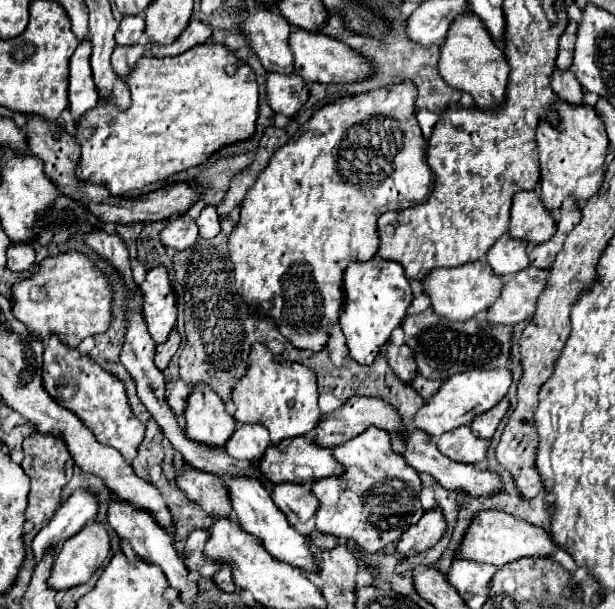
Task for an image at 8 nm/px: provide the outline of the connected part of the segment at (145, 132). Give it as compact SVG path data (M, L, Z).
M202 43L202 45L194 45L190 51L186 51L184 55L176 55L176 57L142 57L136 65L136 69L132 69L128 75L120 77L128 89L130 89L130 95L132 95L132 103L128 109L118 109L116 103L110 99L110 97L100 97L96 107L94 109L88 109L80 121L76 123L76 139L80 142L82 147L82 153L80 153L80 161L78 161L78 167L76 167L76 177L78 181L82 183L90 183L90 185L102 185L106 187L114 197L122 197L126 195L128 191L134 191L134 189L142 189L150 183L158 183L158 181L164 181L168 179L170 175L178 173L178 171L184 171L192 165L200 165L204 163L214 151L218 151L220 147L224 145L230 145L230 143L236 143L236 141L242 141L242 139L248 139L254 135L254 125L256 125L256 117L258 117L258 85L256 85L256 77L254 73L250 71L248 65L240 63L232 53L226 51L226 47L222 45L214 45L214 43Z

